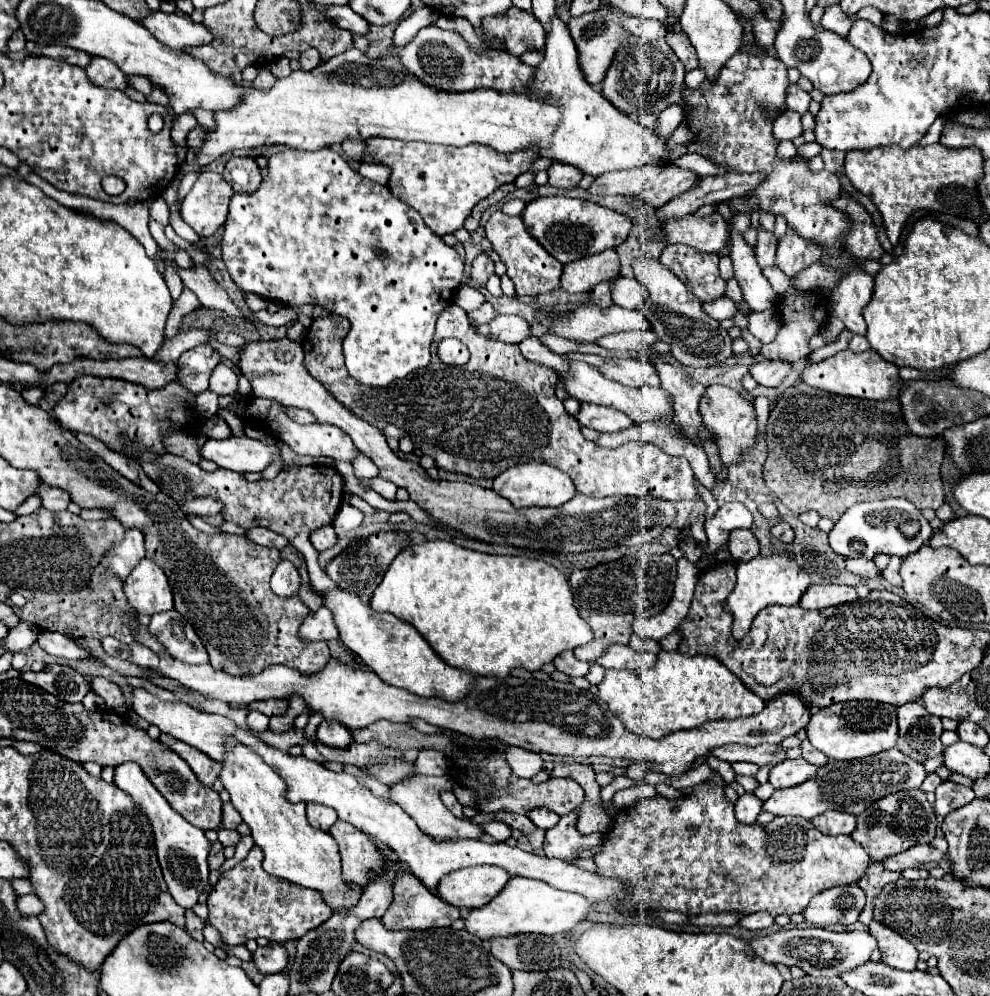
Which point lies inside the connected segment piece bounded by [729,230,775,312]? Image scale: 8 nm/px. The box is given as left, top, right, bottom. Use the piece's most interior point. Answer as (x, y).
(758, 294)

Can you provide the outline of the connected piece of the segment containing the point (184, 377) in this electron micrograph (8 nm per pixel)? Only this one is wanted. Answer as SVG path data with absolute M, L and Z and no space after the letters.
M209 344L191 348L181 354L177 360L179 372L177 372L177 382L185 386L189 392L199 394L209 388L209 378L213 368L221 362L221 356L217 350L213 350Z

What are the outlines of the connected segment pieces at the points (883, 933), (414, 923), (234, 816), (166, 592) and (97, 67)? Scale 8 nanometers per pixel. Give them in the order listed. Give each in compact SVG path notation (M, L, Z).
M871 920L869 932L877 938L881 958L885 964L897 970L915 970L917 968L917 948L903 938L901 934L893 932L889 926Z
M397 872L393 882L393 902L381 922L389 930L427 930L427 928L441 928L451 926L461 916L459 908L443 902L439 896L427 892L427 888L421 884L419 878L415 878L411 872Z
M231 802L223 804L223 822L221 822L221 826L235 830L239 824L241 824L241 816L235 812L233 804Z
M143 558L123 582L129 604L139 614L157 614L173 608L173 592L165 572L149 558Z
M93 58L85 70L87 70L89 80L97 86L115 88L115 90L129 88L129 76L115 62L111 62L107 58Z

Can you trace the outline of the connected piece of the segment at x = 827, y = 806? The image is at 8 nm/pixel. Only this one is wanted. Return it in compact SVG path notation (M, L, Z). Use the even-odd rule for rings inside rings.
M891 748L887 752L867 756L863 760L829 760L823 768L811 776L811 780L785 788L785 790L775 790L769 800L765 800L763 810L775 814L775 816L797 816L811 820L827 810L841 810L849 814L861 814L867 810L875 800L881 800L883 796L889 796L899 790L915 790L921 788L927 772L921 762L905 756L897 748Z

